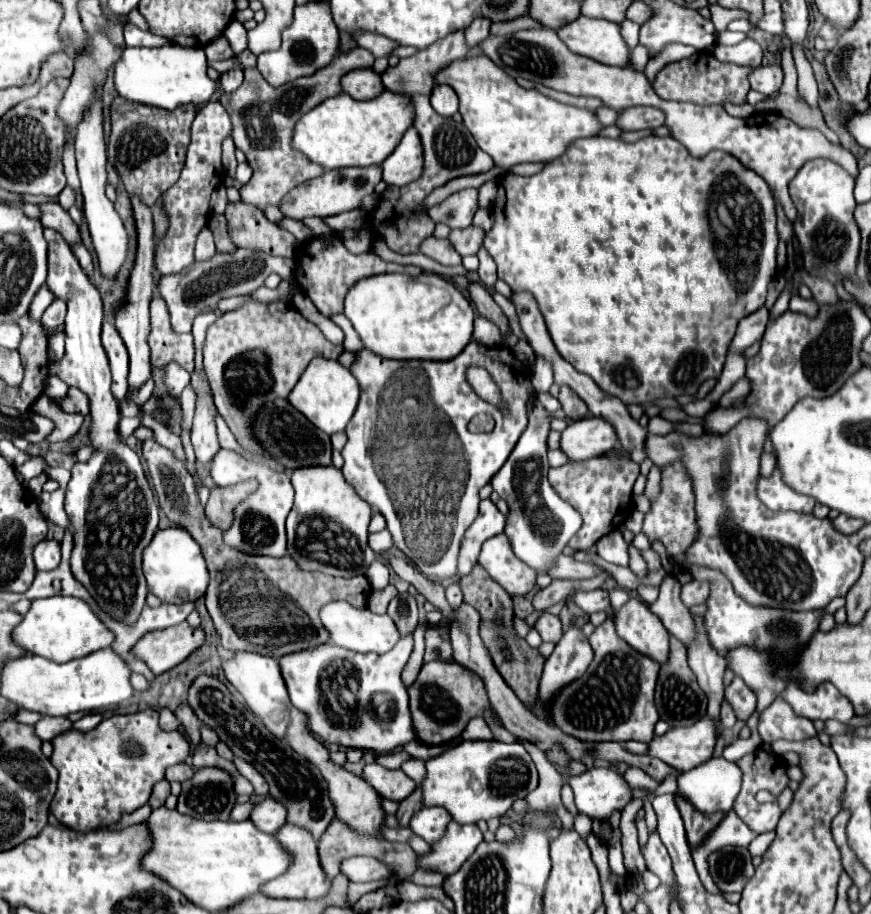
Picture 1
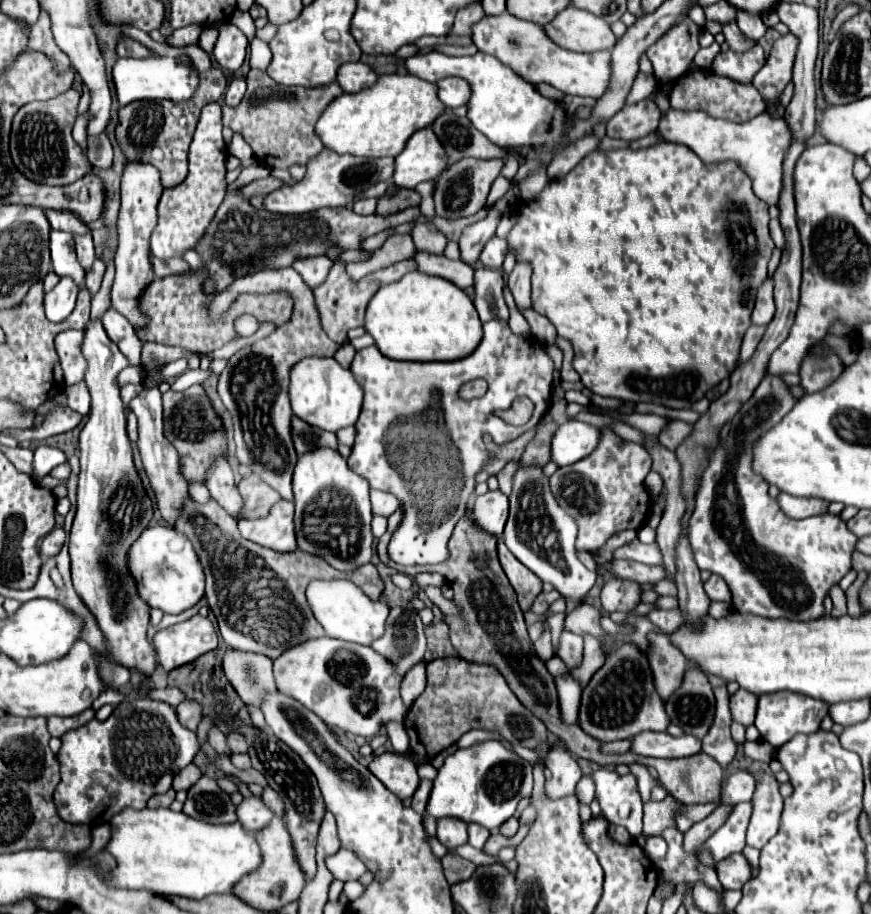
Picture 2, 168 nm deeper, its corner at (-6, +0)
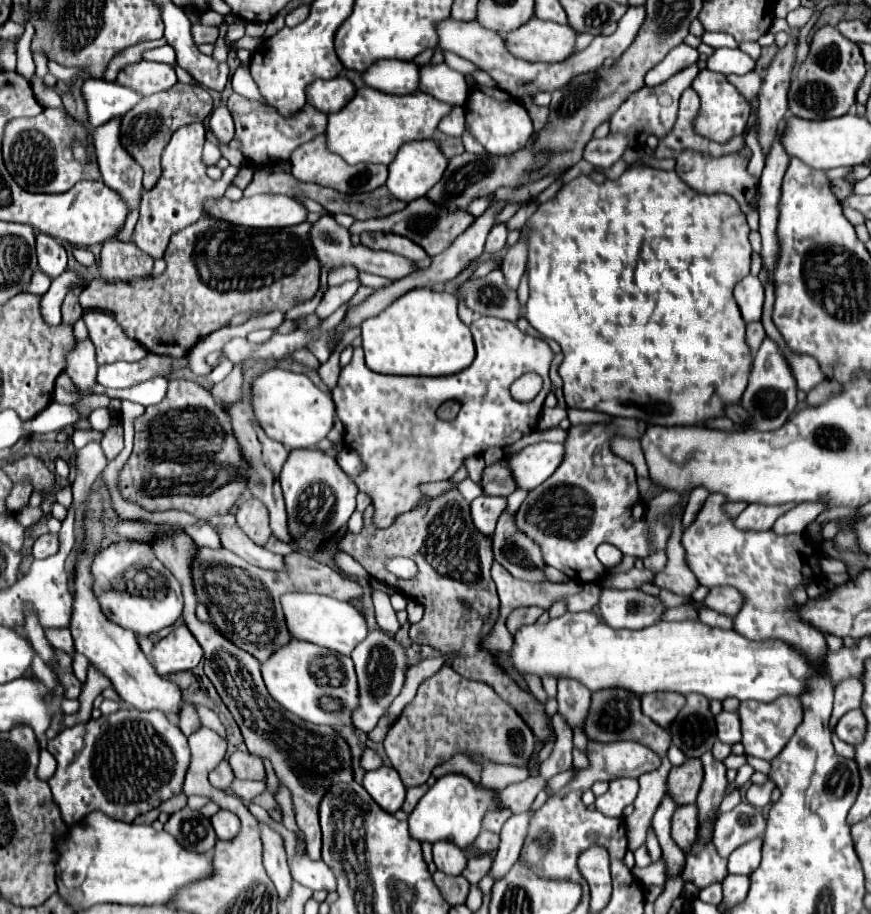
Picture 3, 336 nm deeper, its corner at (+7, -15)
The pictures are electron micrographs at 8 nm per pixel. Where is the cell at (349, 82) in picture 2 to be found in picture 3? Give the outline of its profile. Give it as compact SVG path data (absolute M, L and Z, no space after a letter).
M335 77L329 81L315 81L307 87L307 101L325 113L339 111L353 97L355 97L355 85L345 77Z

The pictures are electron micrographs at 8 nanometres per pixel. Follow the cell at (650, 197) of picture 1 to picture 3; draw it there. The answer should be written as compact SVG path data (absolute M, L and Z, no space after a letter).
M643 165L629 167L619 179L605 179L603 183L595 183L587 175L579 175L565 183L561 191L539 205L539 209L529 217L521 235L527 237L527 275L529 275L529 301L525 305L525 319L547 339L553 339L561 345L565 355L559 365L559 375L563 379L563 395L567 407L589 409L609 413L613 417L631 417L641 419L649 425L697 425L709 417L721 417L725 403L737 403L741 399L741 391L745 391L745 383L751 371L751 351L745 345L745 323L741 319L739 307L733 299L733 289L737 281L749 275L751 267L751 245L749 245L749 229L743 211L739 205L725 193L697 193L689 189L677 171L663 171Z

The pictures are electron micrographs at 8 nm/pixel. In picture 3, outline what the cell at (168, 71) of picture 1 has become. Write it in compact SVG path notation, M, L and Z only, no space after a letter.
M103 79L85 81L83 97L93 127L105 125L109 119L125 115L143 99L143 95L137 93L135 89L119 85L117 81L103 81Z

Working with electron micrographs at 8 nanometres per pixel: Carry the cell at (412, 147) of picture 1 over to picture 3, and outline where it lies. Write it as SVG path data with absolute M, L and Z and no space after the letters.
M425 139L425 141L411 141L405 143L395 161L389 165L389 179L387 179L387 189L391 191L393 197L409 203L413 199L423 197L443 175L447 167L447 159L441 155L441 151L437 151L437 145L433 143L433 139Z

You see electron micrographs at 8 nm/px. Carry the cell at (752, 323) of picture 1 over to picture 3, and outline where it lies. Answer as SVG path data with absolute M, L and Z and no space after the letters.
M747 275L741 279L735 287L735 301L741 309L743 321L753 323L761 321L761 309L763 309L763 285L757 277Z

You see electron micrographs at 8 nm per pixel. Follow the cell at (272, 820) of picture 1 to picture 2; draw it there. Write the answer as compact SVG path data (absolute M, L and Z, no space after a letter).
M248 796L236 806L236 816L242 828L248 832L258 832L272 820L272 812L266 808L266 804L258 796Z

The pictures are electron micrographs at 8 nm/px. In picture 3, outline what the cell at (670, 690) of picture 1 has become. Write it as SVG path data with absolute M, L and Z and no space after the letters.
M689 693L679 715L669 725L671 743L687 757L701 757L711 751L717 733L715 721L709 711L709 699L699 693Z

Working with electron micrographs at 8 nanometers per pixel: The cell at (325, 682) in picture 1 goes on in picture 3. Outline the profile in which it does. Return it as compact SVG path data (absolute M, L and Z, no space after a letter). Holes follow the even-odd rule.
M293 639L289 647L281 647L273 659L261 665L261 673L269 695L299 719L335 729L353 725L351 717L359 709L359 685L351 657ZM335 675L339 675L339 679L335 679Z

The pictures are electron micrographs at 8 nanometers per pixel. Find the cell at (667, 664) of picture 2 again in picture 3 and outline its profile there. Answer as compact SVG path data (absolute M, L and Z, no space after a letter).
M657 691L657 693L643 693L641 707L647 717L651 717L661 727L669 727L673 715L683 707L685 697L675 691Z

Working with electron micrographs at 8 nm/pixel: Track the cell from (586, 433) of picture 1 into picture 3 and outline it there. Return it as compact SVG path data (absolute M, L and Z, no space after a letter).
M535 443L527 445L511 459L511 471L515 475L517 487L521 489L535 489L545 479L549 479L555 469L563 463L565 447L561 443Z

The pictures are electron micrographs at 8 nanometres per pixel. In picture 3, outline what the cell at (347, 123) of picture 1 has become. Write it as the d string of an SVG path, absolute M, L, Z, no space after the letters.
M363 87L357 95L337 113L329 113L327 119L327 149L341 155L345 163L381 163L389 165L403 141L431 139L437 123L451 111L447 103L441 103L423 91L411 95L389 95L373 87Z

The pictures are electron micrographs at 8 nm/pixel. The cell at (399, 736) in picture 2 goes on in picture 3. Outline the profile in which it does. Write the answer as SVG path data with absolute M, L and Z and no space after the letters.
M377 629L377 631L371 631L365 637L365 641L355 647L355 651L351 653L351 659L355 663L355 671L357 671L357 679L359 679L359 695L361 695L361 707L357 709L357 715L353 717L353 725L359 731L369 733L377 727L381 715L391 705L391 701L399 695L399 691L405 683L405 671L409 667L409 657L407 657L401 641L397 641L395 637L391 637L385 631Z

